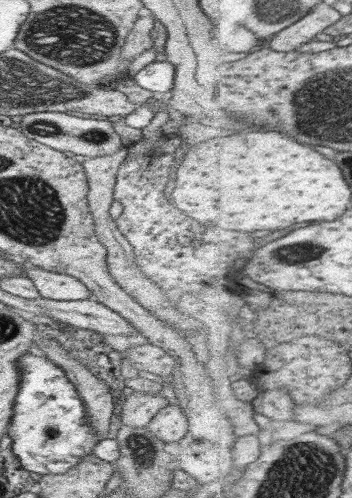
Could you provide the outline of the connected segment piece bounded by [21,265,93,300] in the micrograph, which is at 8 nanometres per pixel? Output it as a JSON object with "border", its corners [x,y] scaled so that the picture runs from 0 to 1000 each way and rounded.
{"border":[[[68,532],[65,554],[77,554],[105,580],[111,594],[145,602],[230,602],[264,598],[247,576],[207,554],[131,544],[99,534]]]}

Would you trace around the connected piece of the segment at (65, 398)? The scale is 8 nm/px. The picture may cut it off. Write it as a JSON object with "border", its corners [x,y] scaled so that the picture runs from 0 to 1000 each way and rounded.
{"border":[[[65,711],[48,719],[48,739],[54,739],[54,779],[48,779],[48,795],[43,795],[43,811],[37,811],[37,831],[26,843],[26,859],[20,871],[31,876],[37,892],[37,916],[54,924],[60,940],[77,948],[99,948],[99,952],[185,952],[202,940],[224,934],[236,920],[261,912],[264,896],[287,886],[295,876],[281,878],[259,849],[247,845],[241,833],[241,817],[236,805],[224,801],[213,775],[202,767],[190,767],[190,757],[179,743],[168,743],[131,717],[99,715],[99,711]]]}

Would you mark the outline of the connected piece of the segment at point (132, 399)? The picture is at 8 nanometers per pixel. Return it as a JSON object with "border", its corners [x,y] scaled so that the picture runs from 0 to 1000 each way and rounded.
{"border":[[[384,779],[375,791],[355,797],[344,815],[341,847],[349,853],[412,857],[469,813],[474,803],[455,791],[412,791]]]}

